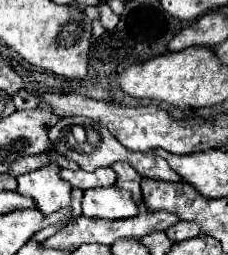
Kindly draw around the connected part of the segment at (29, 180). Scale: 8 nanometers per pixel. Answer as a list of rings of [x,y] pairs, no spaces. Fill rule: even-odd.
[[[50,163],[40,171],[32,171],[28,175],[18,177],[18,193],[32,197],[36,201],[36,209],[42,215],[50,215],[62,209],[72,207],[72,185],[60,179],[58,167]]]

